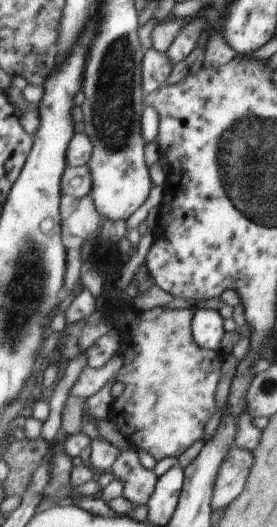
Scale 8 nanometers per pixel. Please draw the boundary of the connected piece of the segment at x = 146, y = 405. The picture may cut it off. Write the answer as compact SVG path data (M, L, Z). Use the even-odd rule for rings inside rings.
M129 304L126 310L128 311L118 311L110 317L115 329L118 329L122 336L121 351L124 353L125 365L116 379L125 385L125 391L114 400L109 419L135 443L137 449L141 451L145 449L157 462L163 461L167 457L175 457L175 453L179 453L179 445L193 445L195 441L205 437L205 427L209 425L209 419L219 405L219 401L215 401L215 391L221 379L221 359L219 351L205 349L197 343L194 335L196 309L171 309L162 306L138 313L133 305ZM173 409L175 409L175 445L173 445Z

